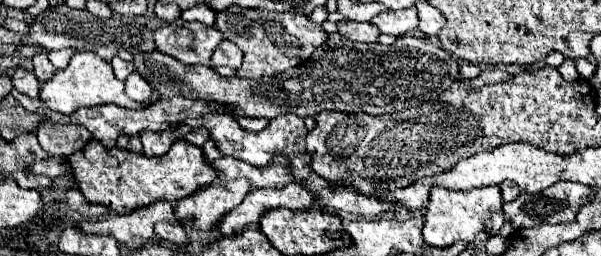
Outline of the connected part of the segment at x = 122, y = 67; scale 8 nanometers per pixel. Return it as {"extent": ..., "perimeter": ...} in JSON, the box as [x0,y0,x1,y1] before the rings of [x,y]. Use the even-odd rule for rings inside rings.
{"extent":[110,56,134,82],"perimeter":[[[114,56],[110,64],[112,64],[112,68],[114,68],[116,78],[118,78],[118,80],[122,80],[122,82],[124,82],[124,80],[126,80],[126,78],[128,78],[132,72],[134,72],[134,64],[132,64],[132,62],[122,60],[120,56]]]}

